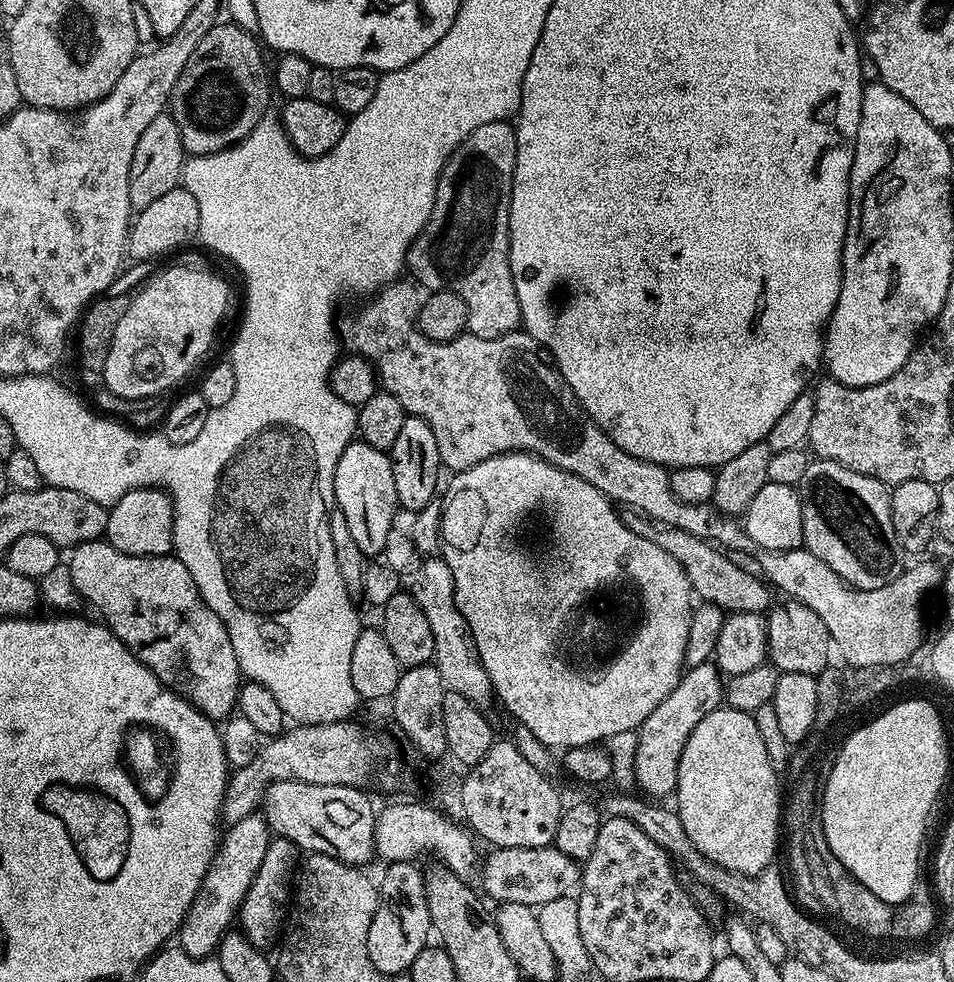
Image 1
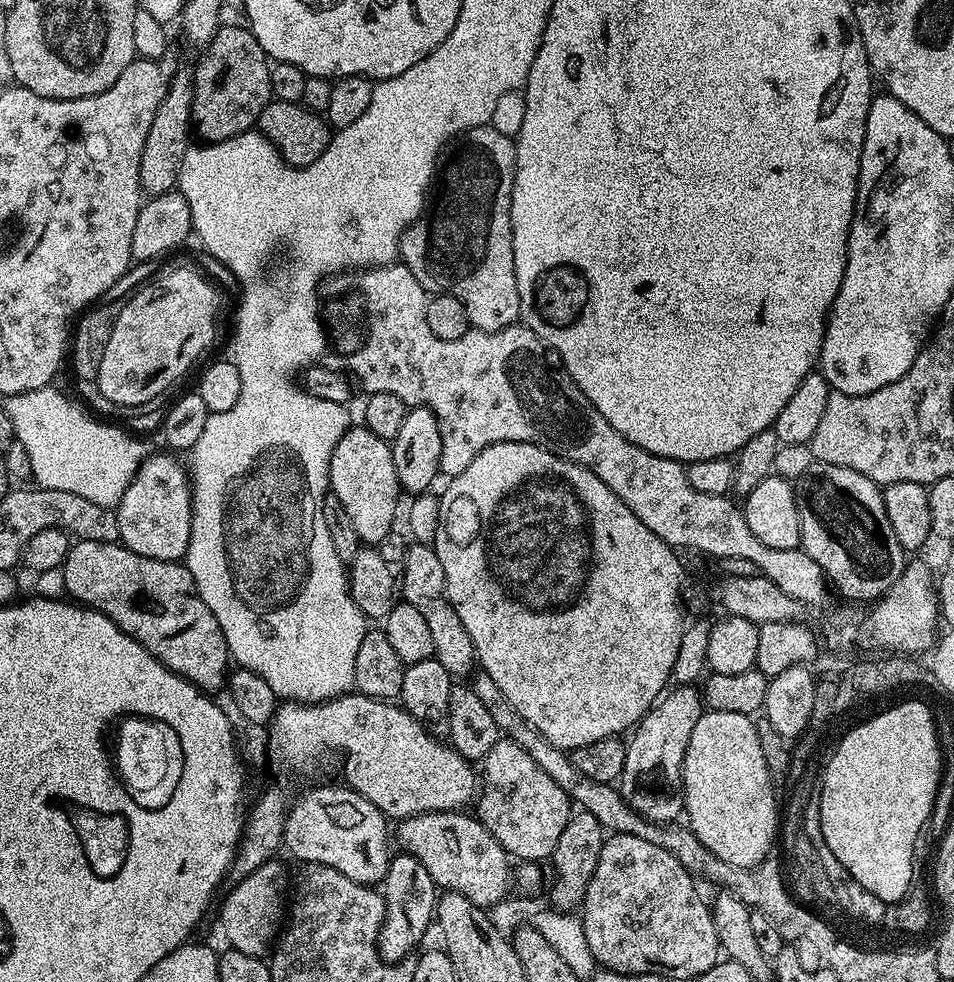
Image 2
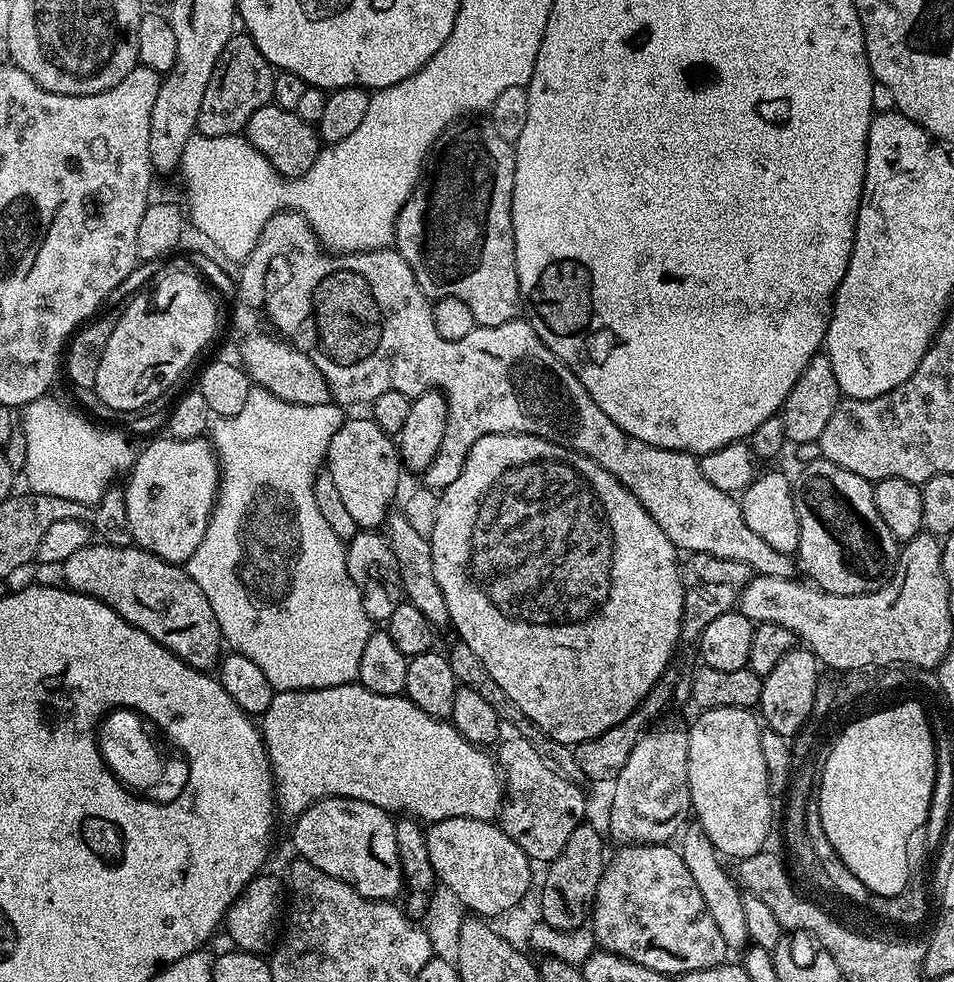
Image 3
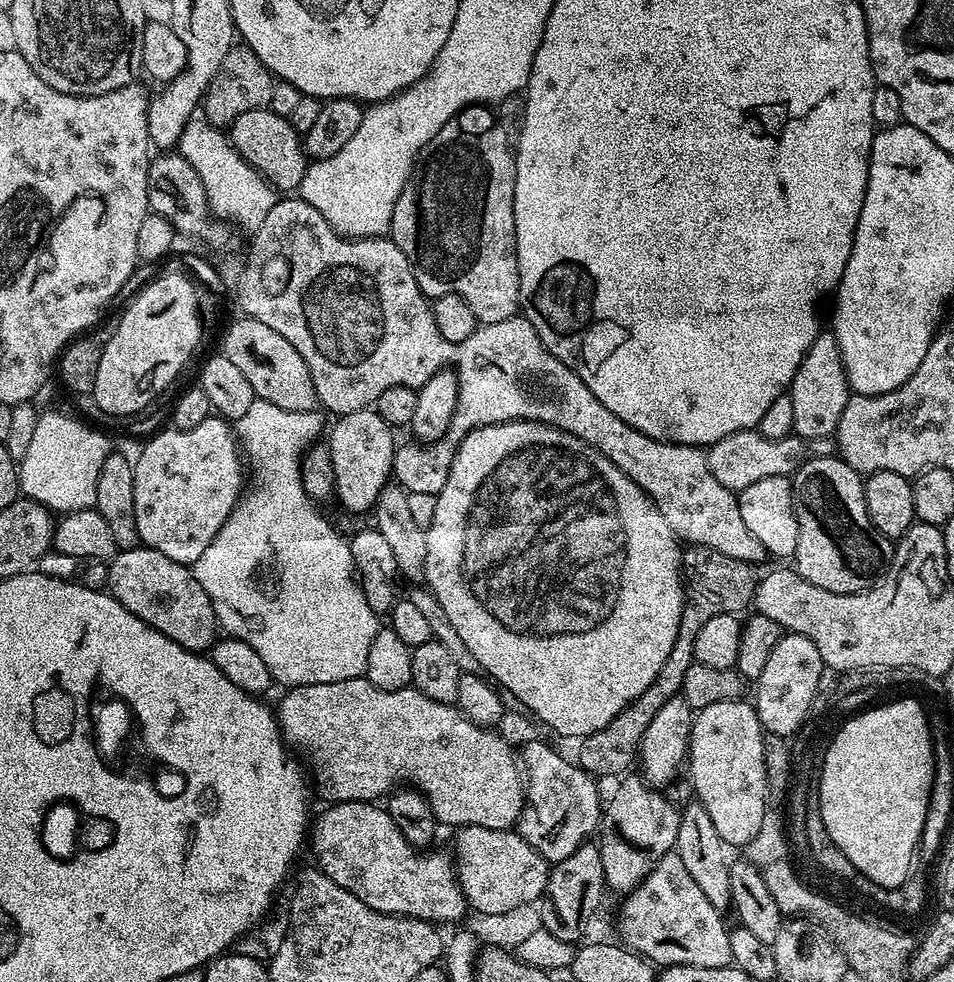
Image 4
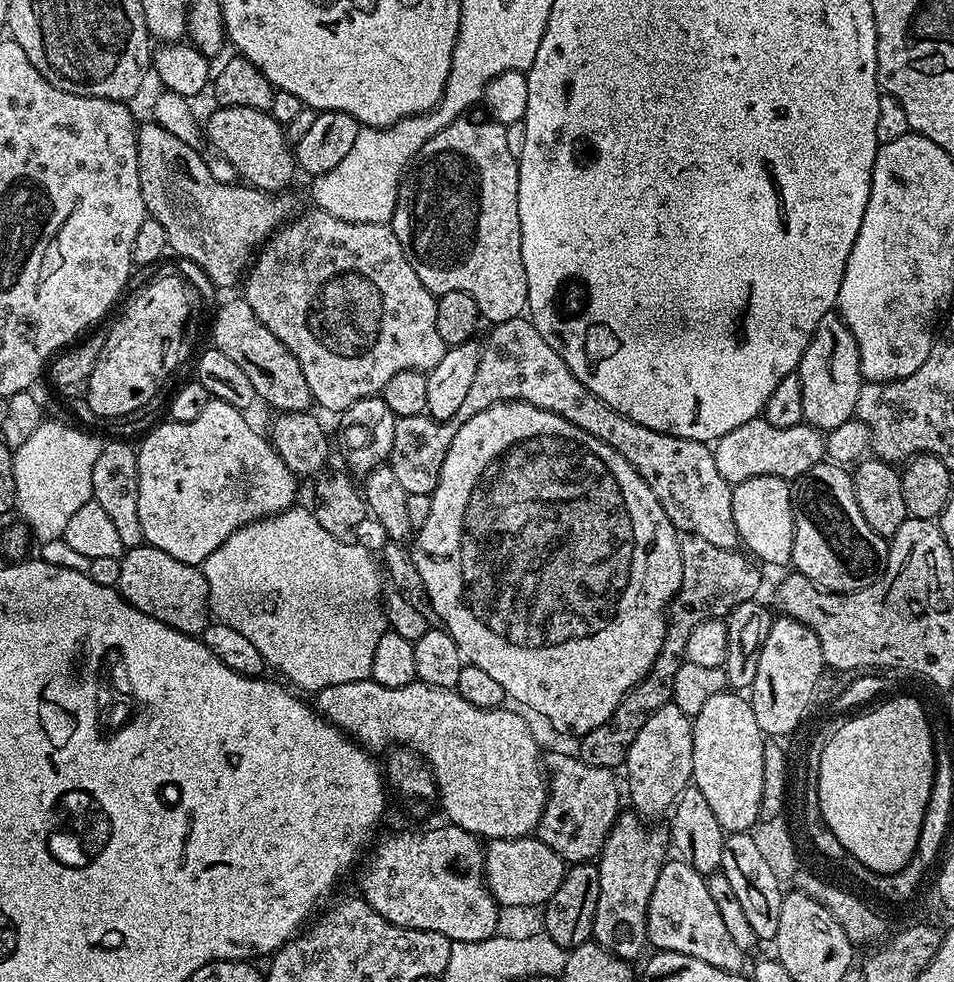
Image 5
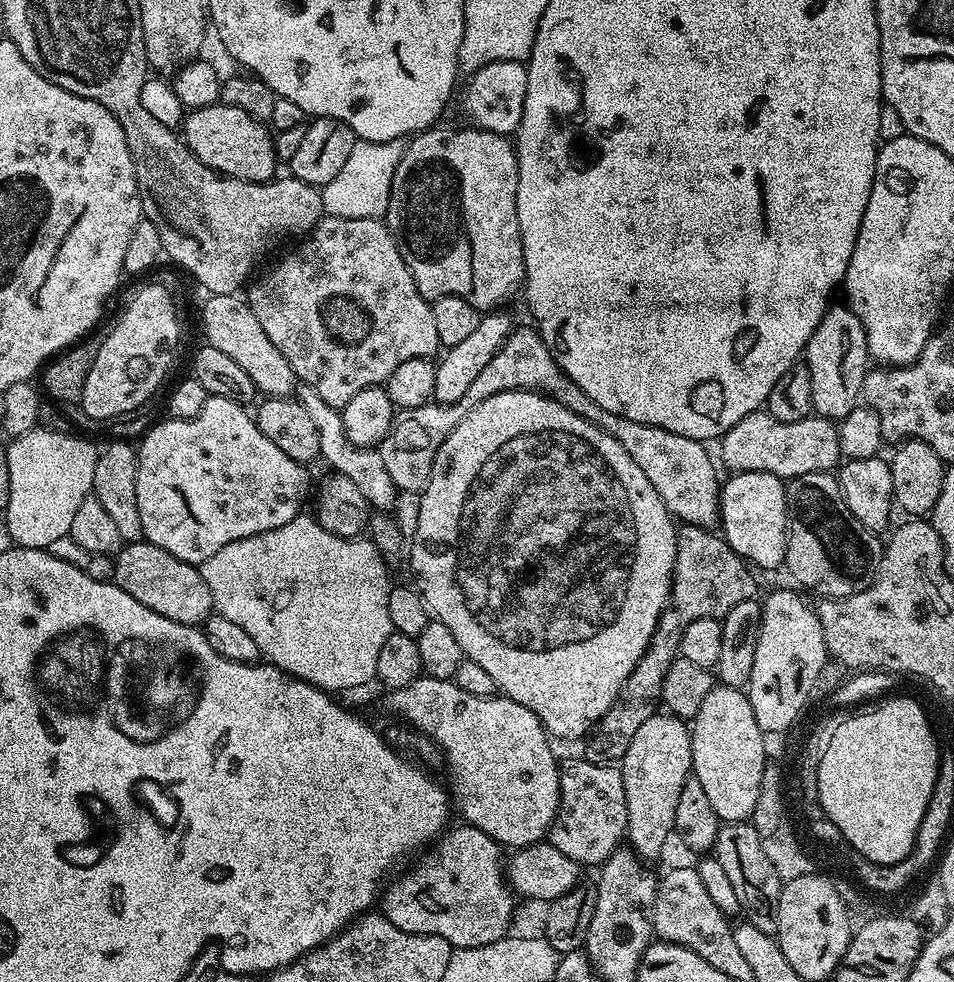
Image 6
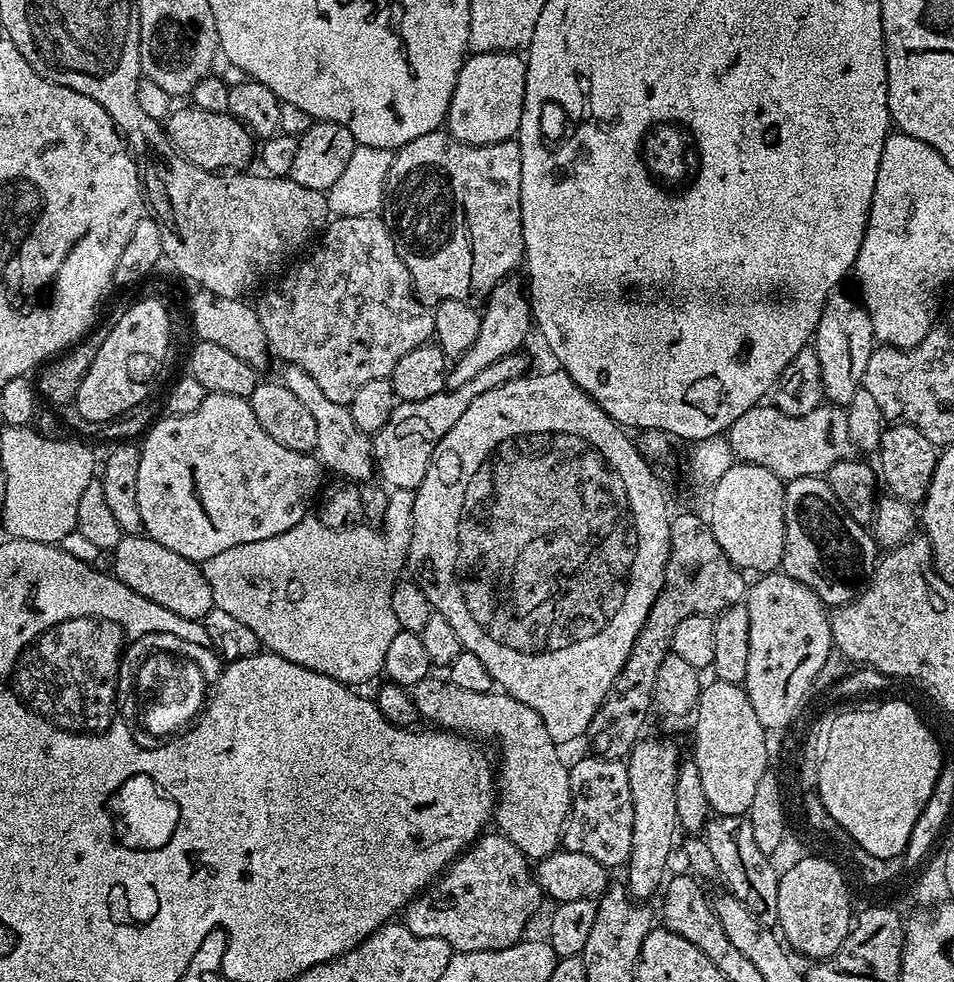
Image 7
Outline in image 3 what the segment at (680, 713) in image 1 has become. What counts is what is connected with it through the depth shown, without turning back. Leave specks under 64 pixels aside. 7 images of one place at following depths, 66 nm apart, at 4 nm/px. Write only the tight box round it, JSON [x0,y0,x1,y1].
[608,724,692,845]

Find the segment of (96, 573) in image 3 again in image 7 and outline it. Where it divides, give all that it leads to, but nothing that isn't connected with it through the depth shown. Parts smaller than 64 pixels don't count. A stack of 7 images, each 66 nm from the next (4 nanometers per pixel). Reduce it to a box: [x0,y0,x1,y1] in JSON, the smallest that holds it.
[110,534,214,621]

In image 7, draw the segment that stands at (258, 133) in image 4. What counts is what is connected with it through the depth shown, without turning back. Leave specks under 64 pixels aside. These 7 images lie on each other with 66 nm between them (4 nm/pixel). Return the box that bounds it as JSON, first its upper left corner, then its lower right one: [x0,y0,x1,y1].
[166,106,258,172]

